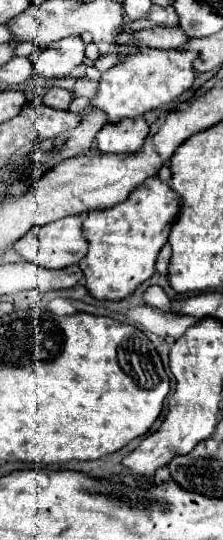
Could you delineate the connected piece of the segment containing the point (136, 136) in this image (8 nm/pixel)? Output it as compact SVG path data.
M145 117L125 119L121 125L105 125L97 133L97 147L101 153L133 153L139 151L145 137L149 135L149 125Z

